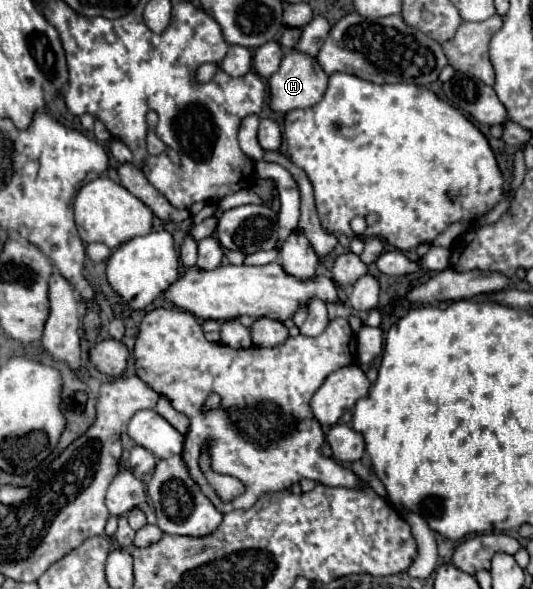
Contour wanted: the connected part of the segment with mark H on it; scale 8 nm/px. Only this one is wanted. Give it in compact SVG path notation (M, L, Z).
M292 50L282 58L282 64L276 74L270 76L268 80L270 86L270 106L272 110L286 114L296 108L306 108L314 106L314 102L322 100L322 94L326 92L328 86L328 74L322 70L322 66L316 62L314 56L308 56L300 50Z

